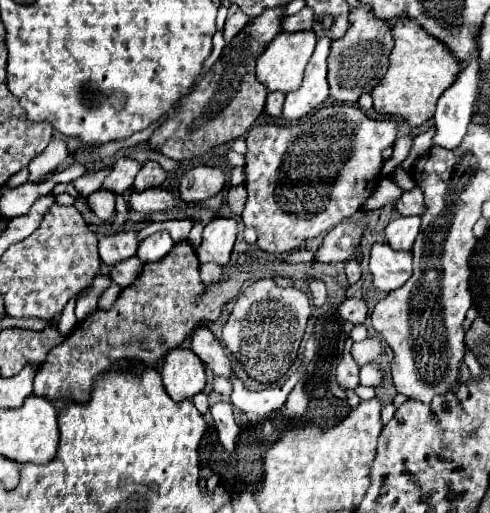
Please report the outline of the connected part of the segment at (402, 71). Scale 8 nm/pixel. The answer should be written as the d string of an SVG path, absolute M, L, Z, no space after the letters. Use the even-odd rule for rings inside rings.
M409 16L395 22L393 38L395 48L389 56L389 70L383 76L381 84L371 92L373 108L379 114L401 116L413 128L419 128L433 118L439 96L455 82L457 74L463 68L463 62L457 60L441 40L431 38L431 34L425 32L419 22L413 22Z

